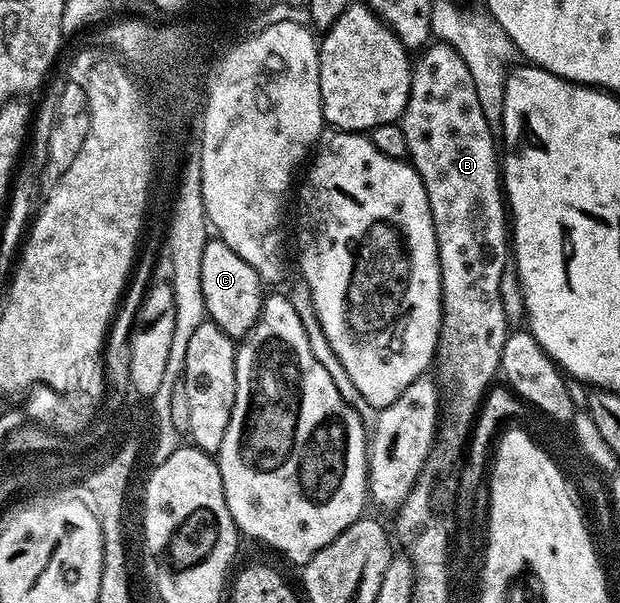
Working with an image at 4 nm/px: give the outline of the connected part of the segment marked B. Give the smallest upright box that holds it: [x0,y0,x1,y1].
[401,43,509,457]

